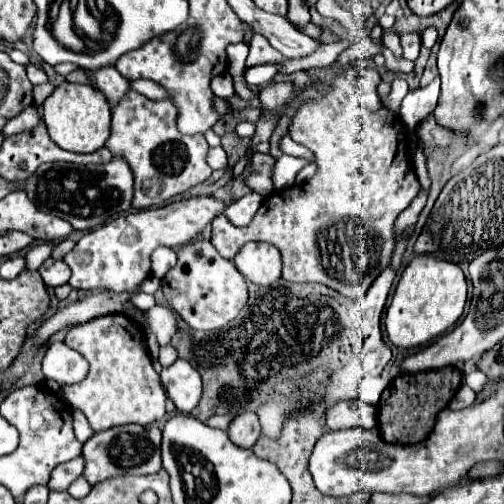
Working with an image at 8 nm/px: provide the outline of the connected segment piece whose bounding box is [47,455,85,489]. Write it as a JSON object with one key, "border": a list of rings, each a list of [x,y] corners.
{"border":[[[79,455],[79,457],[75,457],[75,459],[71,459],[71,461],[59,465],[59,467],[53,471],[53,475],[51,475],[47,487],[49,487],[49,489],[67,489],[67,487],[83,473],[83,469],[85,469],[85,459],[83,459],[83,455]]]}

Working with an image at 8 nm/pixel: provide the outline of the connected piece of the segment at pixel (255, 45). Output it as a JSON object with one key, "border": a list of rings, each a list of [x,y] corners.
{"border":[[[253,35],[251,43],[249,43],[251,51],[249,51],[249,57],[245,61],[245,69],[249,67],[255,67],[255,65],[265,65],[265,63],[281,63],[283,61],[283,55],[277,53],[269,41],[265,41],[265,37],[261,35]]]}

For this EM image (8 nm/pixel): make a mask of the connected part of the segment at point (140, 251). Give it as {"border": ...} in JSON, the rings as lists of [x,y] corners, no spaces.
{"border":[[[247,193],[243,197],[239,197],[237,201],[225,205],[221,201],[217,201],[215,197],[191,197],[191,199],[183,199],[183,201],[177,201],[177,203],[171,203],[171,205],[165,205],[165,207],[157,207],[157,209],[145,209],[145,211],[137,211],[137,213],[125,213],[121,217],[117,217],[115,221],[111,223],[105,223],[101,227],[97,227],[95,231],[89,231],[85,233],[77,245],[73,247],[73,251],[69,251],[63,261],[71,267],[73,275],[69,279],[69,285],[75,287],[75,289],[109,289],[109,291],[133,291],[139,287],[139,283],[143,279],[147,279],[151,275],[151,253],[157,249],[157,247],[171,247],[171,249],[177,249],[185,243],[189,243],[191,239],[195,239],[201,229],[211,223],[215,217],[219,215],[227,215],[229,221],[237,227],[243,227],[247,225],[257,209],[261,207],[261,195],[257,193]]]}

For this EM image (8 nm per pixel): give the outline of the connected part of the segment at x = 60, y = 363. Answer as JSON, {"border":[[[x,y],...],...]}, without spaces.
{"border":[[[53,343],[47,347],[43,359],[43,373],[47,379],[57,381],[61,387],[75,385],[87,377],[89,363],[77,351],[69,349],[65,343]]]}

